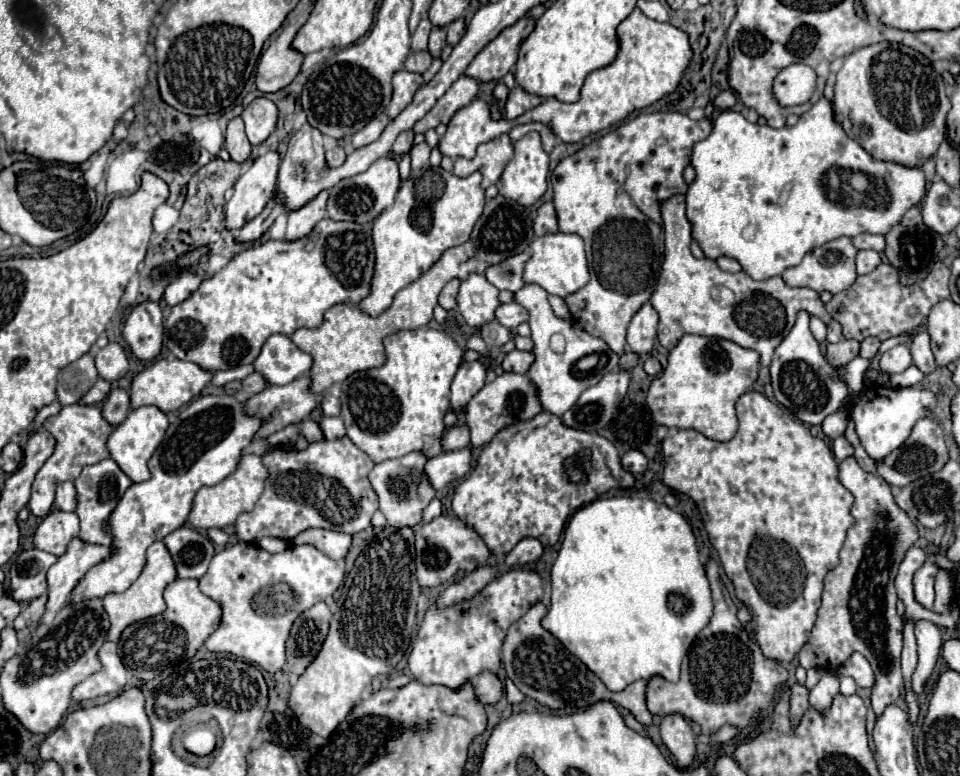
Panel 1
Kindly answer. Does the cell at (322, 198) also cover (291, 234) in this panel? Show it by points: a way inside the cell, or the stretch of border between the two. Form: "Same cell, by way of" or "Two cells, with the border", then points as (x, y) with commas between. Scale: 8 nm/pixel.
Same cell, by way of (301, 230)

